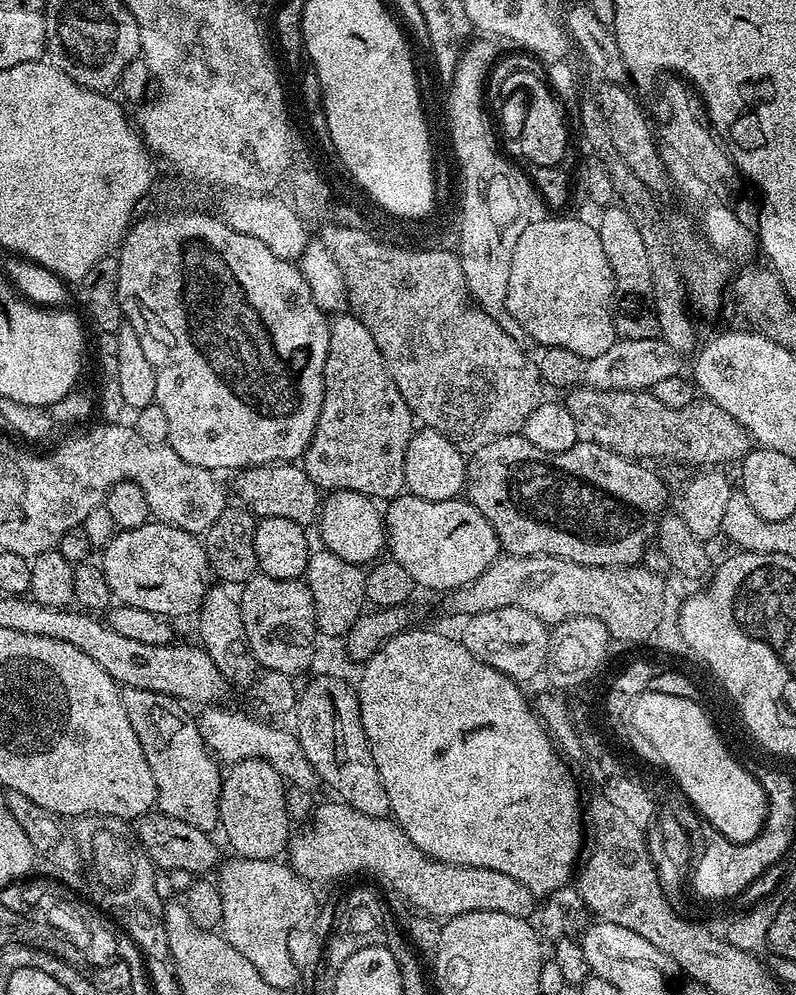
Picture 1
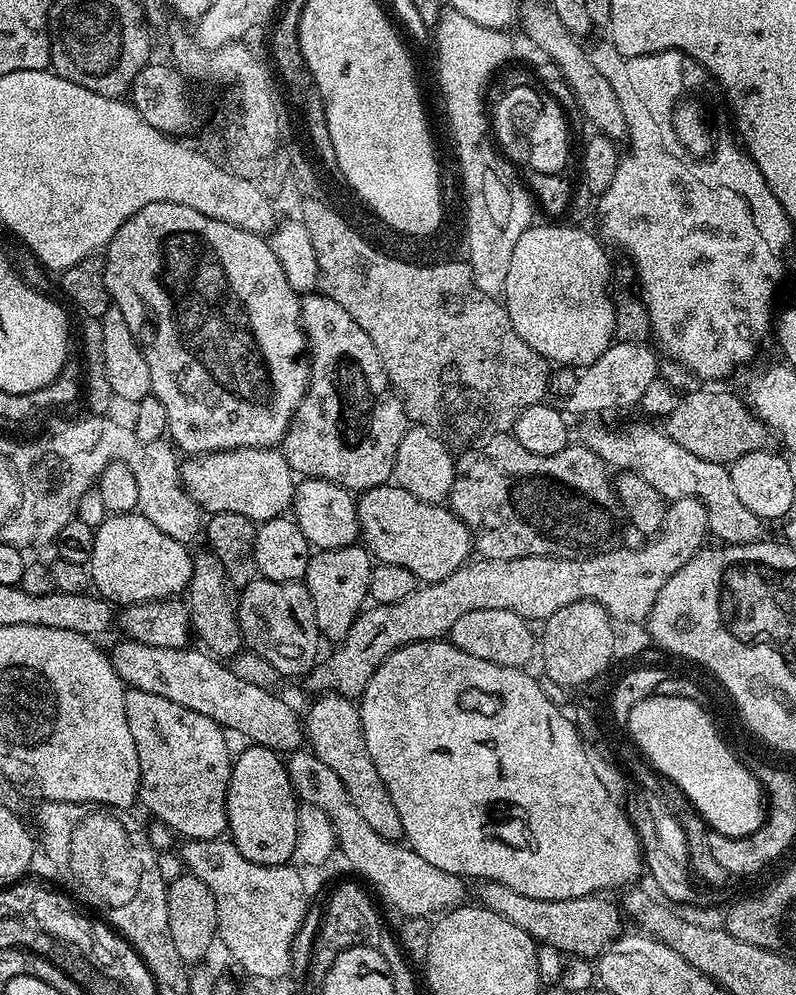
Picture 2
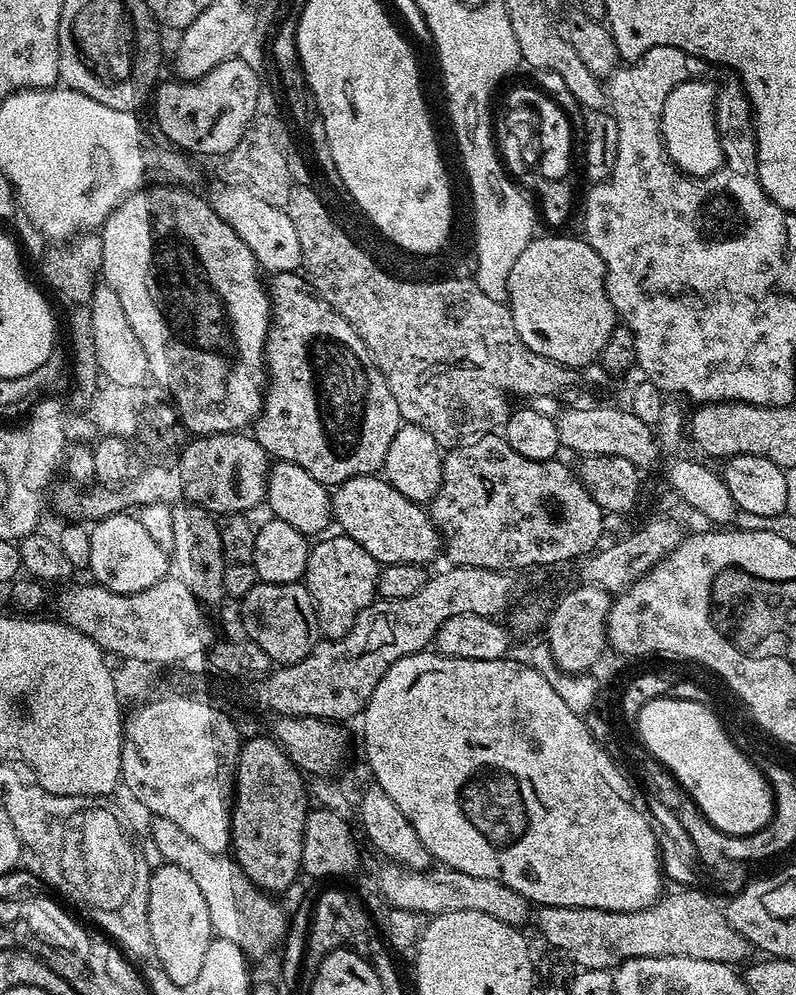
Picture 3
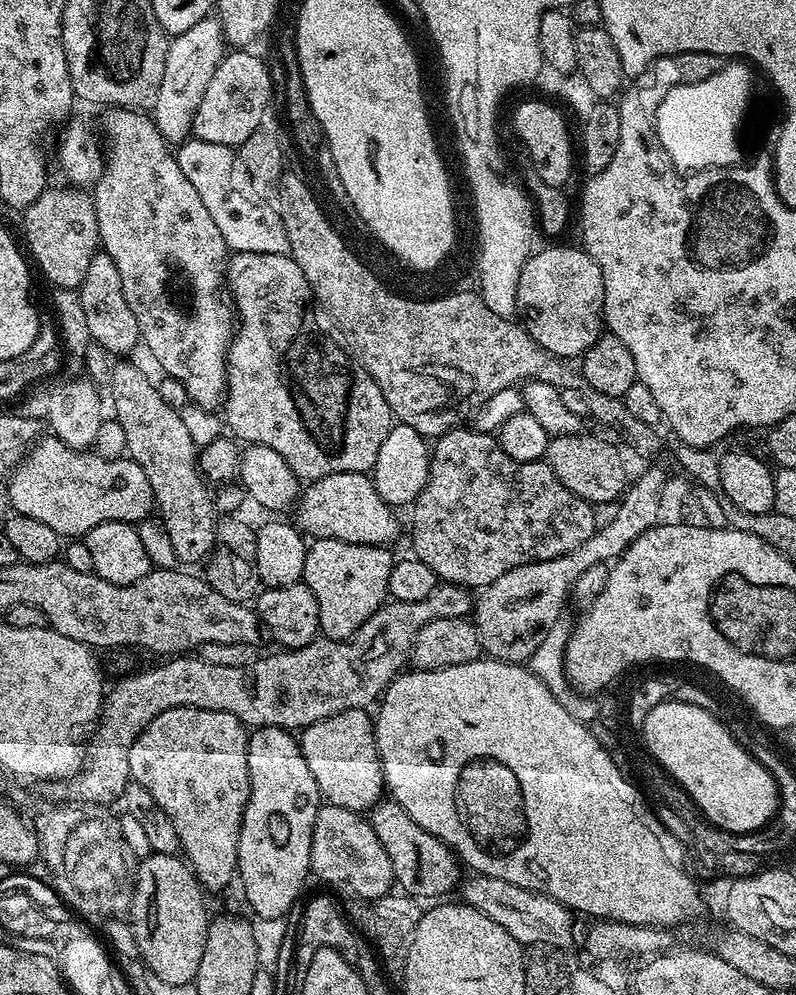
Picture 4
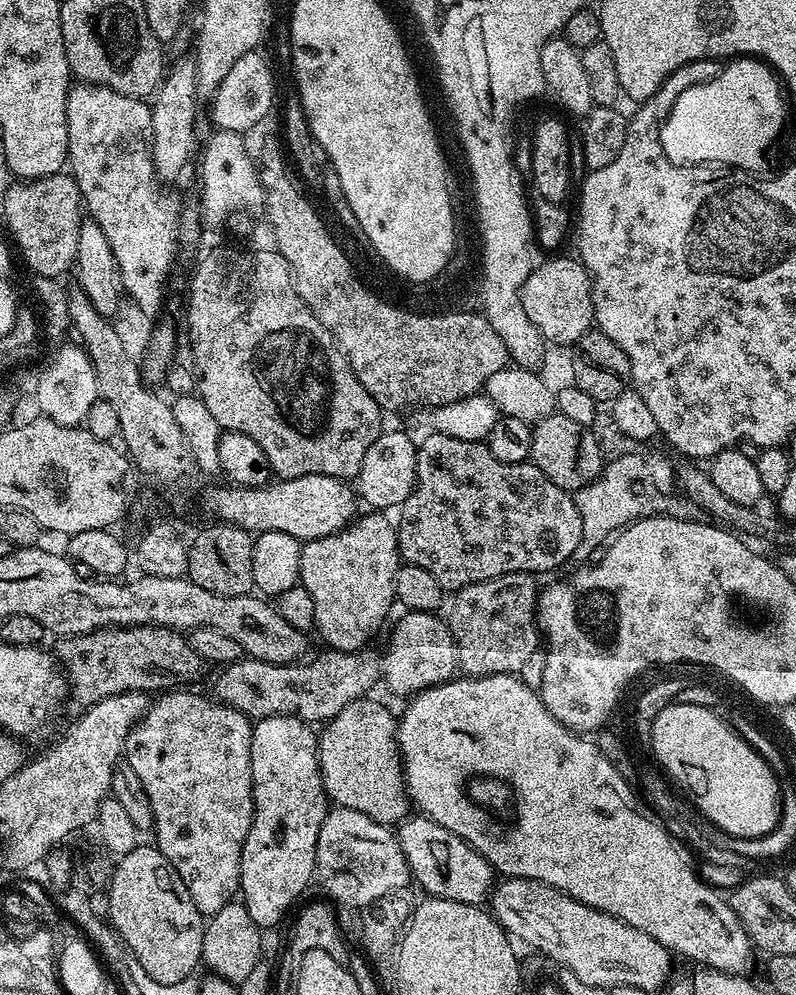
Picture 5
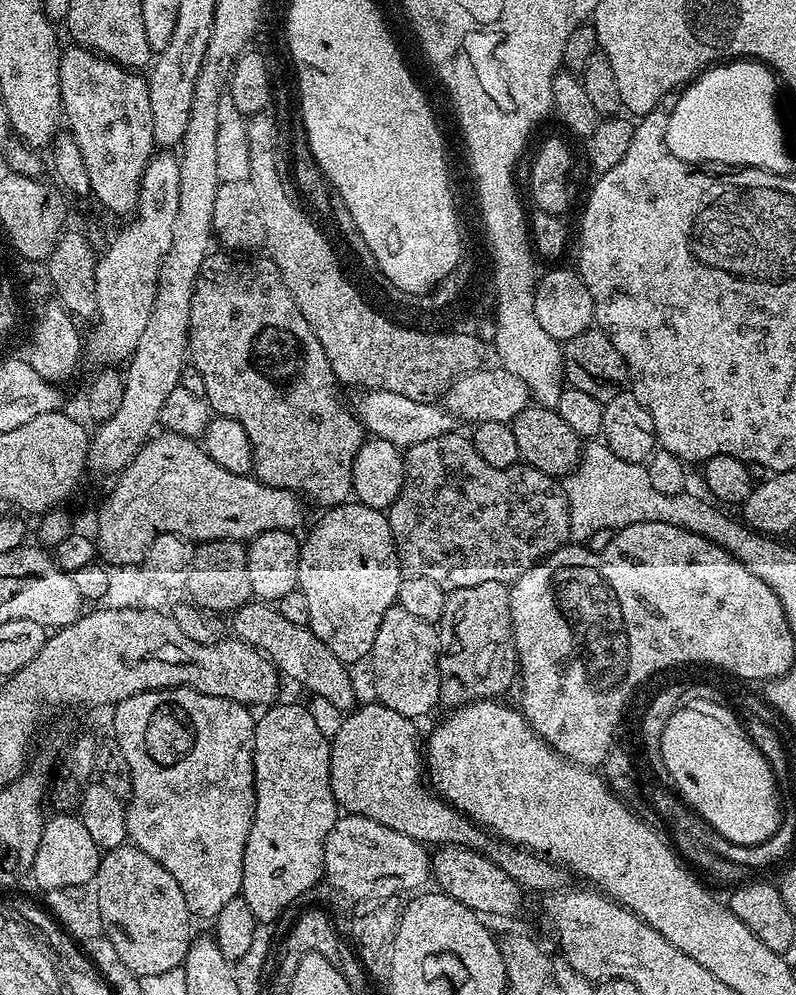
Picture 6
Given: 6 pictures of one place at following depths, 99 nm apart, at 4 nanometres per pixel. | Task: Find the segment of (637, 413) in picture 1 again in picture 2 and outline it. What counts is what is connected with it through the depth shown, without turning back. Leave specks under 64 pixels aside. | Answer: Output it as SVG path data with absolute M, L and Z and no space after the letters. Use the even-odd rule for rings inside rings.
M688 392L677 399L674 410L666 417L666 431L678 446L706 458L706 462L732 465L747 452L767 449L770 429L756 416L739 395L732 392Z

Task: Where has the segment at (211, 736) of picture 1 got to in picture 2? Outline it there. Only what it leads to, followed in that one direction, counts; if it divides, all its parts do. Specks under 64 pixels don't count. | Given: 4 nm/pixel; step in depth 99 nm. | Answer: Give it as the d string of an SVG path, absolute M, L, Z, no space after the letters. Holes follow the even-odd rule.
M297 750L287 757L286 763L297 797L305 804L318 806L318 810L330 818L339 855L344 855L345 862L361 876L359 879L369 880L380 891L381 898L401 912L401 917L431 917L432 912L443 914L465 903L465 881L461 877L446 874L446 870L438 870L438 866L430 866L430 862L421 858L414 849L395 840L384 840L382 834L370 830L366 818L354 810L354 802L350 802L342 778L338 778L322 758L310 750Z

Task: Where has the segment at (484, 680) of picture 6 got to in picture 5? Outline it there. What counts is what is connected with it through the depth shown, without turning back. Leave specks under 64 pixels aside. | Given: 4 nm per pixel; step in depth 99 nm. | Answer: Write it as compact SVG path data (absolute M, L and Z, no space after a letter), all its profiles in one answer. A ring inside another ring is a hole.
M511 572L471 584L455 593L456 601L452 604L452 613L446 616L446 623L456 640L456 662L465 677L519 674L526 661L537 655L536 647L541 647L542 637L536 623L536 580L530 572Z

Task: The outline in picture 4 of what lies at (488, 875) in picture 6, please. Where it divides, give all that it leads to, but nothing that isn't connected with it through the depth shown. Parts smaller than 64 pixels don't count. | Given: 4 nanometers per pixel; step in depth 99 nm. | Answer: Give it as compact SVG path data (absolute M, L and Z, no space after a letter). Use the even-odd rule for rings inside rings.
M384 798L379 804L375 804L370 810L370 823L374 834L378 834L378 842L382 842L386 854L390 854L390 862L396 875L395 883L399 887L401 884L404 887L401 889L407 895L417 898L425 898L424 896L444 898L447 897L444 896L447 892L452 892L455 888L457 891L462 875L460 876L461 865L458 863L456 853L438 838L434 838L434 834L422 830L422 826L413 822L410 814L400 809L397 800Z

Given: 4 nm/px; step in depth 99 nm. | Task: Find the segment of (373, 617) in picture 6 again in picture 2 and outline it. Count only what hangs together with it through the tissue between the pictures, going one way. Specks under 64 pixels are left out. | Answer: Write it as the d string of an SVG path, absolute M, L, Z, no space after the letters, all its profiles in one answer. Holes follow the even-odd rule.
M363 547L326 548L309 555L308 569L302 583L308 588L314 602L314 618L325 641L339 642L354 626L368 600L368 587L372 573L373 557Z

